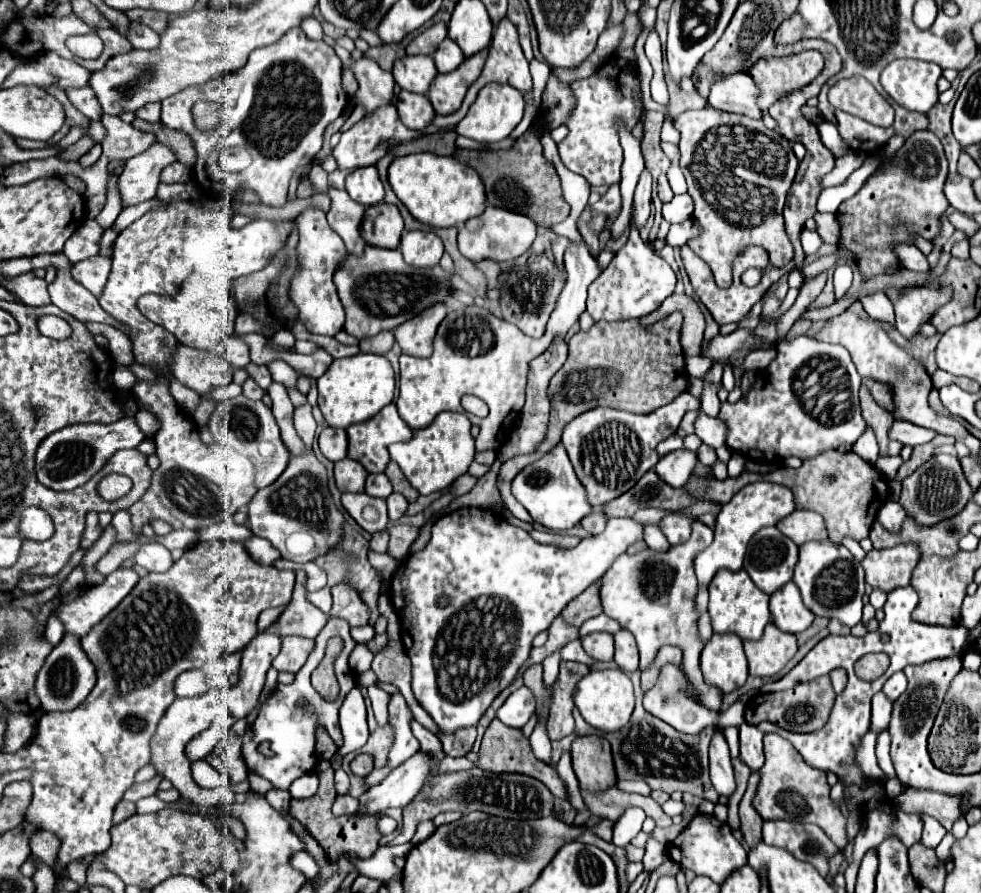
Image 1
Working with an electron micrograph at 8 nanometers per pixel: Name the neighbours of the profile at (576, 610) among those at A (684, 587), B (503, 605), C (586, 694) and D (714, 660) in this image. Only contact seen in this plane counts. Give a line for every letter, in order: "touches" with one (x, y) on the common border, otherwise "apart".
A: touches (599, 597)
B: touches (578, 595)
C: apart
D: apart

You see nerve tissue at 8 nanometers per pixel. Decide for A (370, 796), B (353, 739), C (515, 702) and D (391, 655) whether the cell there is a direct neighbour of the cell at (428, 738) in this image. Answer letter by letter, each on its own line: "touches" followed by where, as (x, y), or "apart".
A: touches (429, 754)
B: apart
C: apart
D: touches (424, 727)

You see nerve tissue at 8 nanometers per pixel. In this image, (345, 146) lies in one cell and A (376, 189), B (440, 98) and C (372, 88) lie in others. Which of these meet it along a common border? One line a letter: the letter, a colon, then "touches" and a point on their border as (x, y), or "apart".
A: touches (363, 166)
B: apart
C: touches (378, 108)

